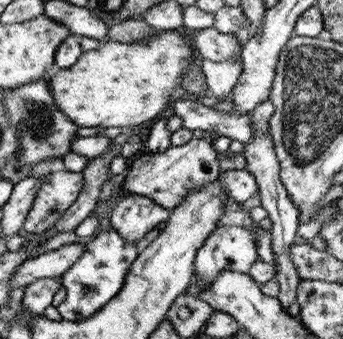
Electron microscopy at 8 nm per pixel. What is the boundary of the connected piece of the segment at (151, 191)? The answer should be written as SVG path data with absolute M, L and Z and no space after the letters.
M204 132L204 138L196 140L193 138L183 146L170 146L162 153L146 152L132 161L126 169L126 176L122 182L122 188L126 194L136 194L152 199L154 203L164 208L176 208L184 202L186 194L217 179L221 172L218 151L213 147L213 140L218 134L216 132Z

